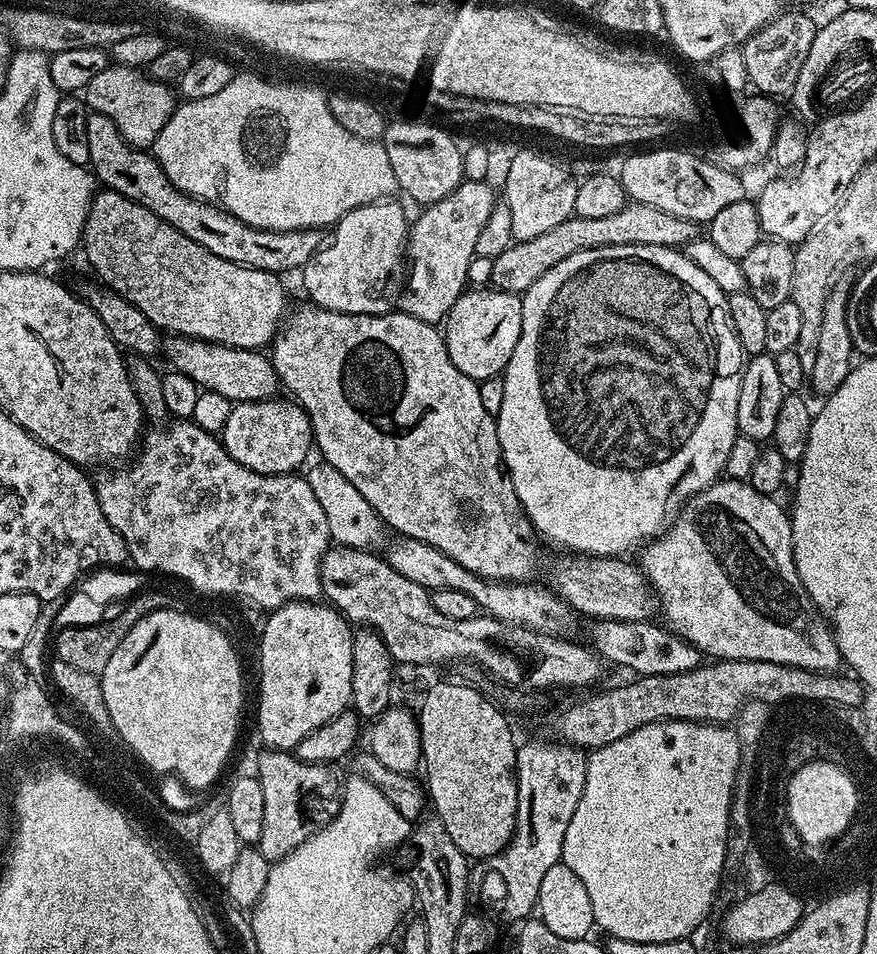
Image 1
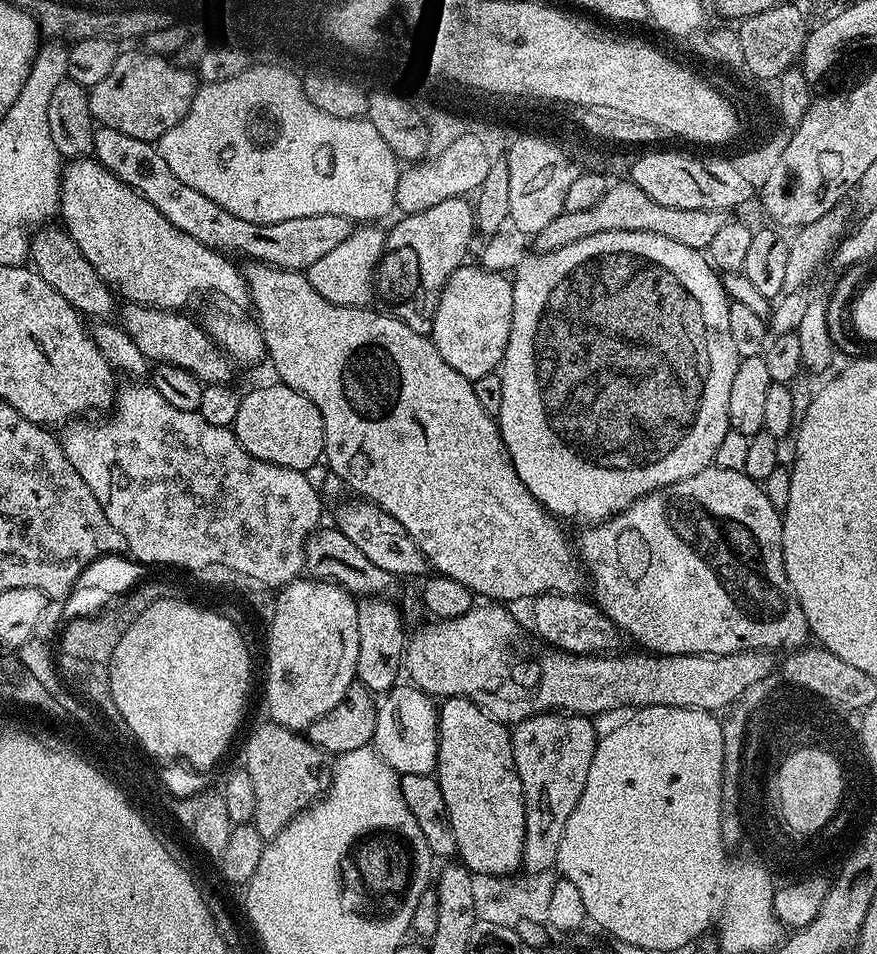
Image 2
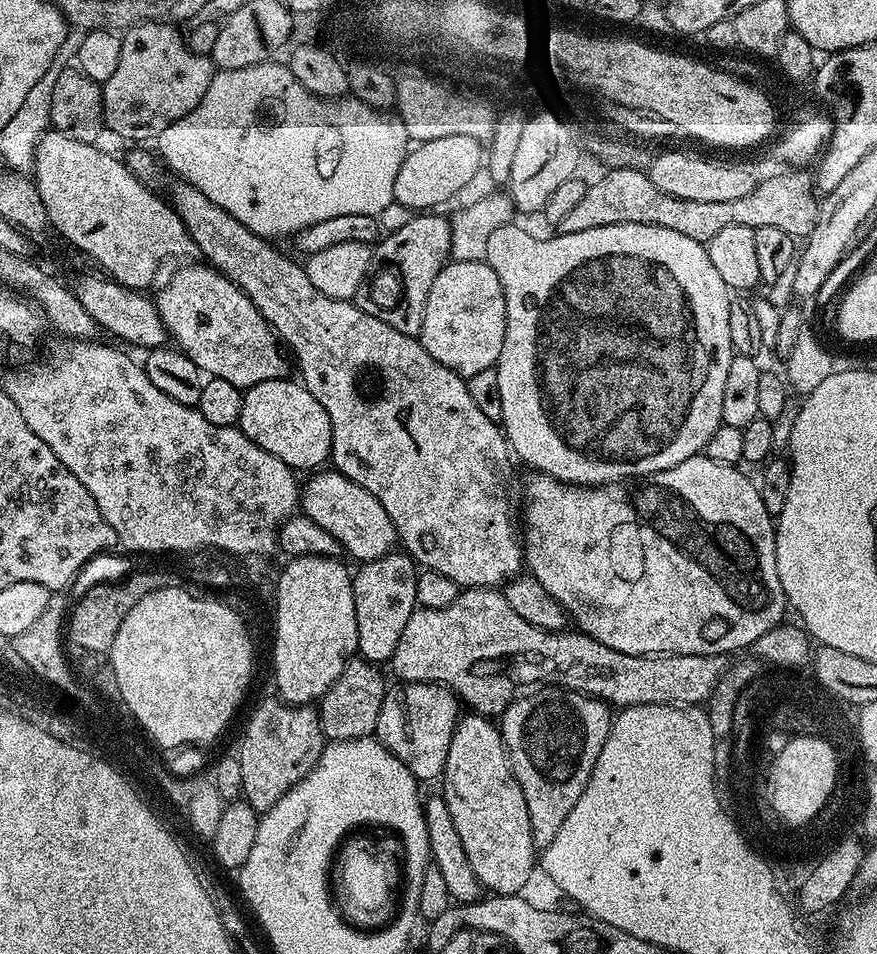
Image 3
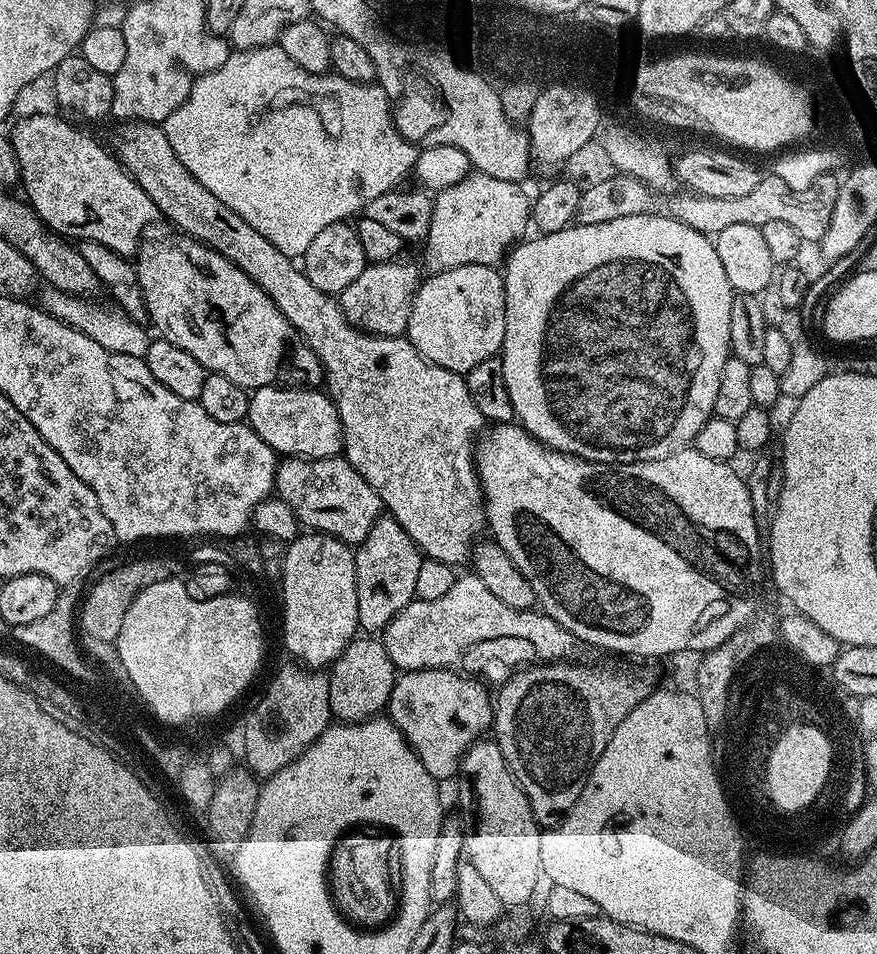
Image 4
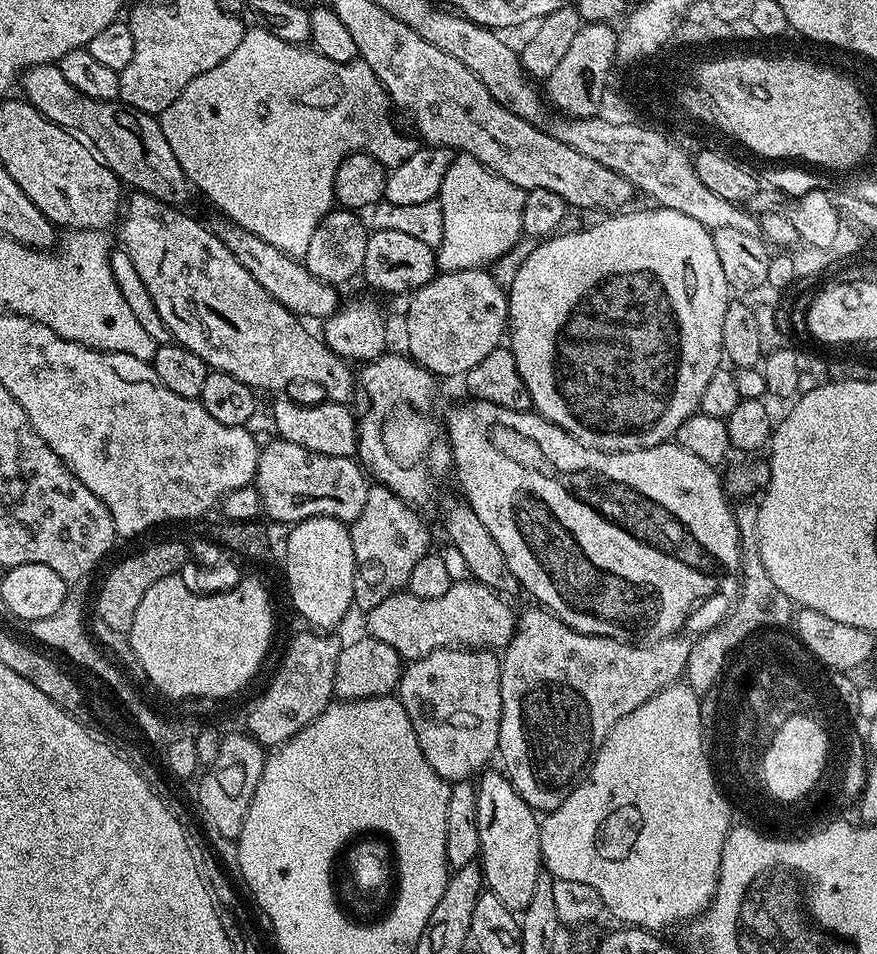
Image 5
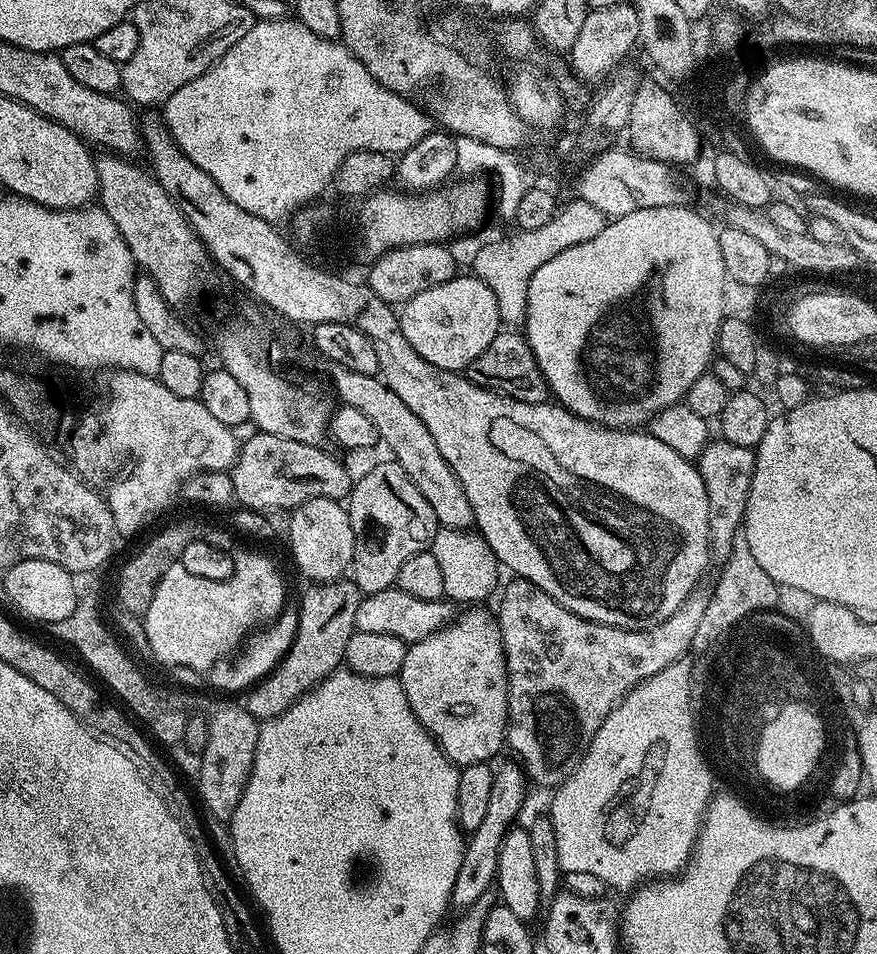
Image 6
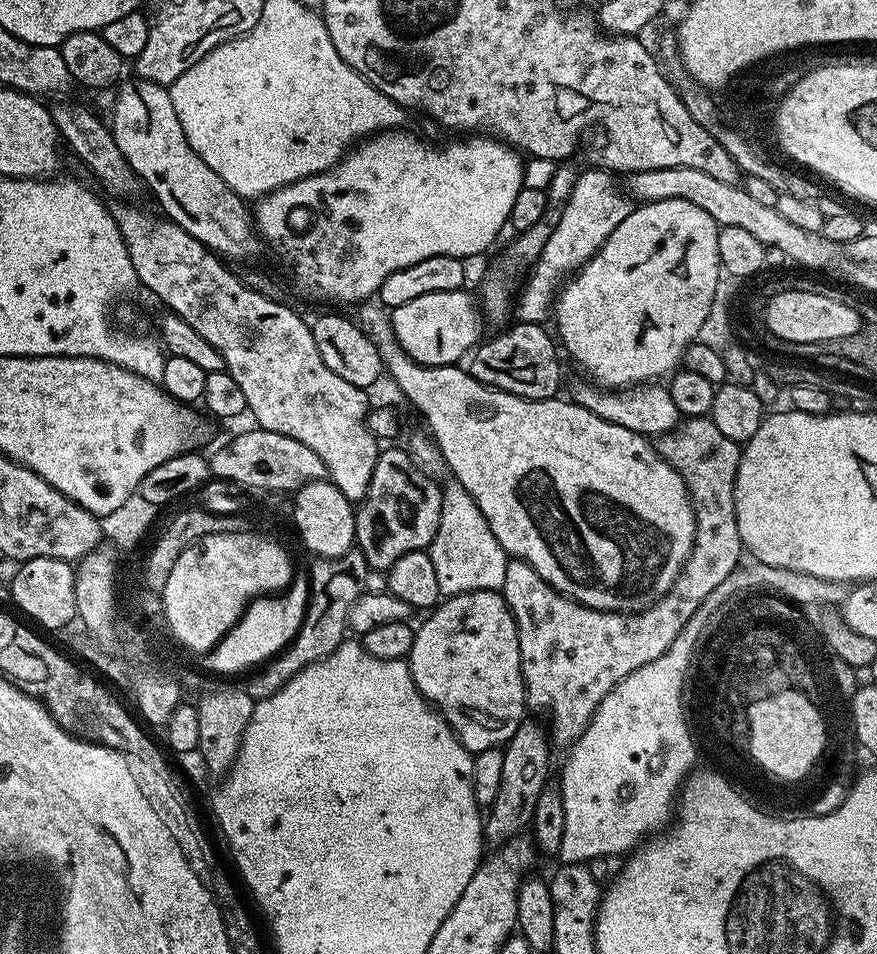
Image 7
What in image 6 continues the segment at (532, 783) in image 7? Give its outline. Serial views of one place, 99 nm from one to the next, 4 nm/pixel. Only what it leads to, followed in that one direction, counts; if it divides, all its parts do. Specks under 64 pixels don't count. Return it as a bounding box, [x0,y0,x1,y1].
[452,763,530,910]

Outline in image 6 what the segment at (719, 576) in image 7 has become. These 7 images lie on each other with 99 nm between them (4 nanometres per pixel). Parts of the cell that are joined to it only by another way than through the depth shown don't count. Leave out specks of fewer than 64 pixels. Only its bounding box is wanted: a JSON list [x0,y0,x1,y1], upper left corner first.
[498,439,756,790]

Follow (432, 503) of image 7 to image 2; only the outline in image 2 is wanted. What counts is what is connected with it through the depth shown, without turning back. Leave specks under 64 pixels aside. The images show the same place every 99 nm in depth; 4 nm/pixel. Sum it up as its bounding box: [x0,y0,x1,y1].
[356,596,406,694]

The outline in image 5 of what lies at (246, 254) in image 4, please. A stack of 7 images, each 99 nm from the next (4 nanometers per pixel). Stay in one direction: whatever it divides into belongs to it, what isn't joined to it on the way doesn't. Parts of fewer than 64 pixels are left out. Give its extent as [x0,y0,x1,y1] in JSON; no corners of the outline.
[18,63,452,510]

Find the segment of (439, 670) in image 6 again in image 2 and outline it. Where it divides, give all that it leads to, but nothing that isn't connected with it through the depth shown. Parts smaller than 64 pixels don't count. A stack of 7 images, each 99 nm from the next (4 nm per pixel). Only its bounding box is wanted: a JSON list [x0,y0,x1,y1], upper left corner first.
[371,682,438,776]

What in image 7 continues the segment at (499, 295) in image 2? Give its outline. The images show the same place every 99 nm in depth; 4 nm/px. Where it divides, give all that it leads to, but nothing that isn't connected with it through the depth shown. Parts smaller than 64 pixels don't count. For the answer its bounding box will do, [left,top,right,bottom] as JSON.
[391,290,482,368]

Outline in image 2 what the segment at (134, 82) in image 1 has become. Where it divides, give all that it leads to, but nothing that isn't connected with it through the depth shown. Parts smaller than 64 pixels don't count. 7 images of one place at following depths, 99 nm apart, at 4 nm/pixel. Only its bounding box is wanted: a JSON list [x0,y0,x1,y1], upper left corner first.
[88,50,197,142]

